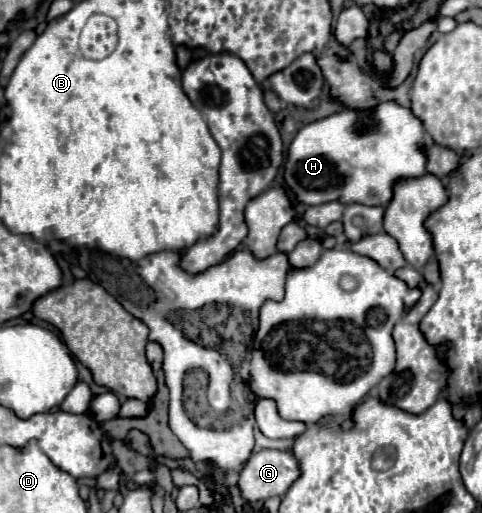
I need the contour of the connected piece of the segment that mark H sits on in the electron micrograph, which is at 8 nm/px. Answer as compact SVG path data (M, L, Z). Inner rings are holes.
M394 101L380 103L374 117L382 117L382 129L360 135L354 129L356 111L340 111L302 127L288 147L284 163L284 181L296 199L304 205L320 205L328 201L388 205L392 199L392 183L402 177L420 177L426 173L422 153L424 129L420 119Z

